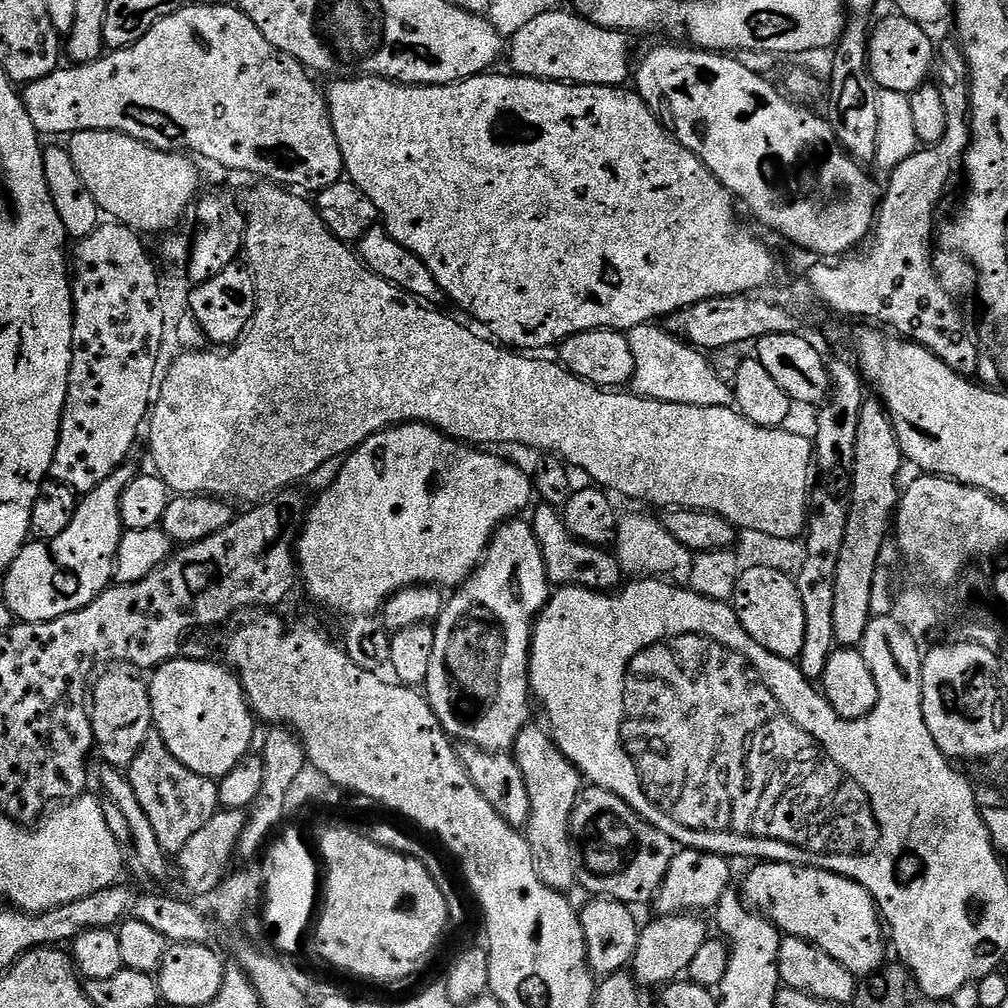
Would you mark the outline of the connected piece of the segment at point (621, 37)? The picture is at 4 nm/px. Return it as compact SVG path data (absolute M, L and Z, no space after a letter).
M553 10L538 14L536 18L522 26L520 30L510 36L510 47L507 49L506 56L512 59L511 71L517 76L532 76L536 80L554 80L557 84L606 84L609 86L620 86L625 83L624 79L629 79L630 64L628 68L628 40L629 37L622 32L614 32L610 28L599 28L591 24L585 16L577 14L575 11L562 12L563 10Z

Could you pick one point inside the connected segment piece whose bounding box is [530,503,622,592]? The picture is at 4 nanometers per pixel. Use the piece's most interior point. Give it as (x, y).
(569, 562)

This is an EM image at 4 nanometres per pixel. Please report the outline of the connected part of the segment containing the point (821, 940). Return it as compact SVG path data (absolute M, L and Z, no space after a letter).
M760 862L752 867L756 868L750 869L744 880L743 895L747 903L757 912L766 914L784 936L797 936L817 944L823 952L830 954L830 958L842 962L842 966L846 966L846 970L850 970L857 978L867 978L873 972L880 971L885 963L886 932L876 901L862 885L821 868L805 868L803 864Z

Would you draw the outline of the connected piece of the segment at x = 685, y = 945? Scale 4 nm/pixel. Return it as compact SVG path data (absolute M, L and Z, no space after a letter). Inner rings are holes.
M677 914L655 917L647 925L641 927L636 956L630 965L631 971L637 980L644 986L663 986L673 980L683 977L687 973L690 962L694 962L694 954L702 950L702 946L710 939L710 924L696 914ZM709 928L709 932L708 932Z

